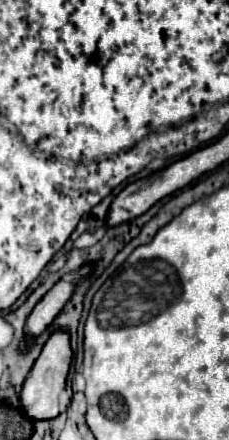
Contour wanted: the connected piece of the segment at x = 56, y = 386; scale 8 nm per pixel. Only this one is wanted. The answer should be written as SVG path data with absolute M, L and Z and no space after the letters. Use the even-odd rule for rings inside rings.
M56 330L50 334L48 342L44 344L38 360L34 362L34 368L30 376L26 378L22 392L20 392L20 402L26 414L34 420L44 420L44 418L54 418L60 414L58 408L58 396L66 386L66 376L72 364L72 348L70 348L70 334L66 330Z

